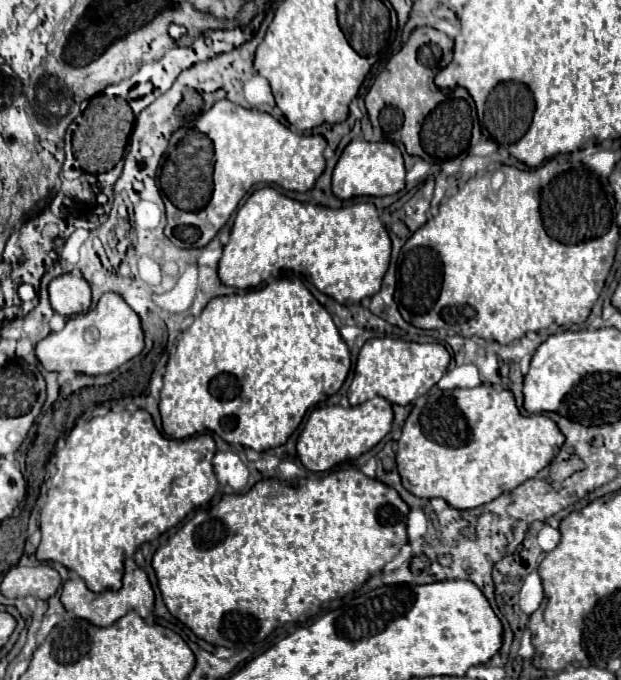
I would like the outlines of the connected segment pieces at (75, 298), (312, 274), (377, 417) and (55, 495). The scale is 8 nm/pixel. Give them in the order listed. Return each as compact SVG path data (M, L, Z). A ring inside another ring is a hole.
M61 274L49 284L49 300L55 312L71 318L91 306L91 288L83 276Z
M265 186L239 208L229 244L223 248L219 278L227 286L257 288L267 278L291 272L305 276L317 290L347 306L381 290L389 260L391 238L371 202L331 210L297 202Z
M375 396L373 400L367 400L357 406L349 406L349 408L343 408L343 406L315 408L309 414L297 440L297 454L303 466L311 472L331 470L333 466L349 458L361 456L363 452L371 450L381 438L385 438L387 432L391 430L393 408L391 408L391 402L387 402L381 396ZM373 400L375 400L375 406L373 406Z
M127 410L109 412L91 418L83 426L78 426L77 421L67 436L65 448L57 452L57 474L51 478L49 496L39 516L43 538L37 560L53 560L67 566L77 572L93 592L121 588L125 558L133 556L143 542L159 538L165 530L179 524L193 508L213 498L217 490L217 476L211 464L215 452L211 434L199 434L185 440L167 438L155 428L151 414L145 410L133 414Z

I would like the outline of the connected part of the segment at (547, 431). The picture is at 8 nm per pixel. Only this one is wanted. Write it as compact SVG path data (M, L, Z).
M481 384L469 390L439 390L435 386L427 392L425 406L421 410L415 406L411 416L405 420L403 436L397 442L397 470L403 486L411 494L419 498L439 496L445 498L453 508L469 510L483 506L503 492L511 492L525 480L537 476L537 472L549 466L549 462L559 454L563 442L565 436L549 416L523 416L511 390L497 390L491 384Z

